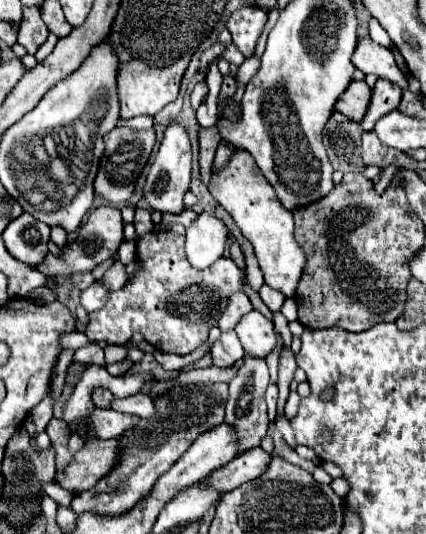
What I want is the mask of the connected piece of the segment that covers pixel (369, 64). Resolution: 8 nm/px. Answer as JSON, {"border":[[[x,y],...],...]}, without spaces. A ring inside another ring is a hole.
{"border":[[[362,38],[358,42],[356,52],[352,54],[352,62],[364,74],[376,74],[378,78],[384,78],[394,84],[400,84],[402,88],[408,88],[404,74],[396,66],[394,54],[388,48],[374,44],[370,38]]]}

